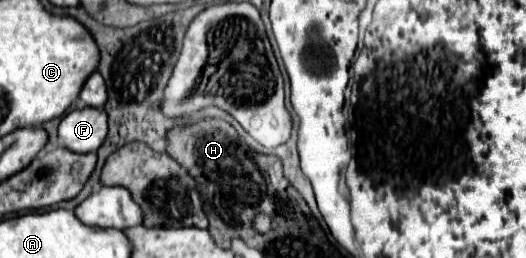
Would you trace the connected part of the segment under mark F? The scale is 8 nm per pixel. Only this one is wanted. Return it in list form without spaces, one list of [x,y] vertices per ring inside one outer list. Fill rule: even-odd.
[[[78,108],[66,114],[58,126],[58,136],[72,152],[96,152],[108,132],[106,114],[98,108]]]

